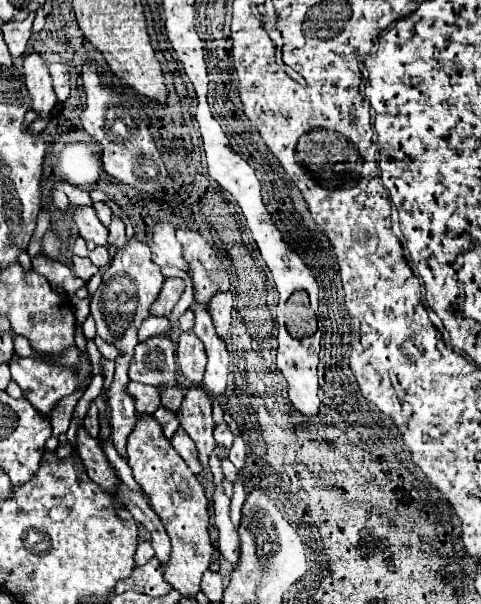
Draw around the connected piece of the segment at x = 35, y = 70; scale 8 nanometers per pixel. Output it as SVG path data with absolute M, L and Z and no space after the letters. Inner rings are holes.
M32 52L24 56L24 78L26 78L26 88L32 96L32 110L40 114L40 118L50 116L54 104L56 104L56 94L52 88L52 78L48 74L46 62L40 58L40 54Z

